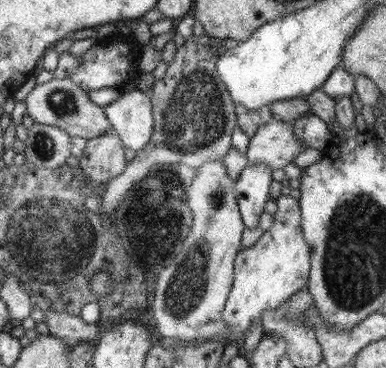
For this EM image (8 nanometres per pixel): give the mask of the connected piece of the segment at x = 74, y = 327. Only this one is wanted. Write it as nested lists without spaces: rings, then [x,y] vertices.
[[[61,311],[44,312],[50,334],[74,343],[97,343],[102,333],[96,323],[87,323],[80,316]]]

